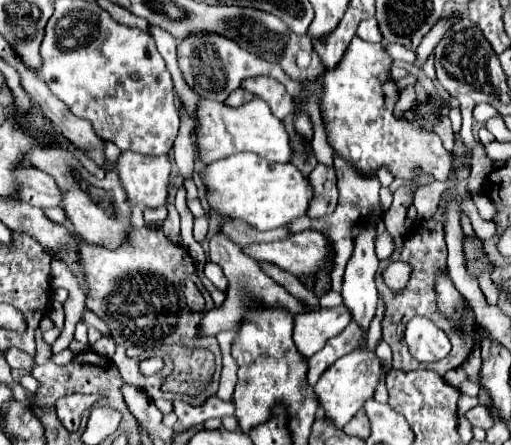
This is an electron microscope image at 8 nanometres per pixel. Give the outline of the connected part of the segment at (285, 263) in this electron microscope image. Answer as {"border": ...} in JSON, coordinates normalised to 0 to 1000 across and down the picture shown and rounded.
{"border":[[[599,515],[591,524],[571,524],[571,533],[536,546],[481,551],[474,555],[474,564],[501,587],[532,591],[571,618],[614,613],[618,622],[626,596],[642,578],[642,546],[630,524]]]}

